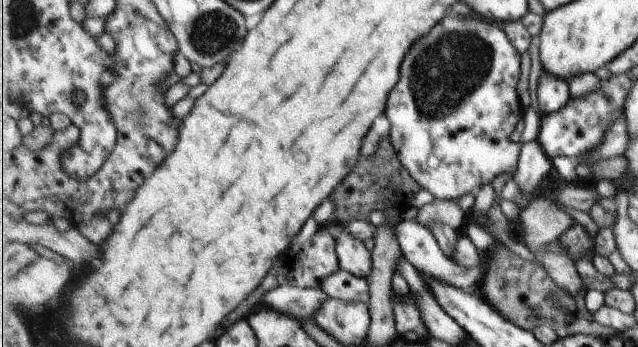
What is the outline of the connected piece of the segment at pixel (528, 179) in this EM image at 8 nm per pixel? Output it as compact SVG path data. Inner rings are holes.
M538 140L524 143L514 180L524 194L536 195L541 188L538 184L544 184L544 178L552 168L552 159L547 156Z

